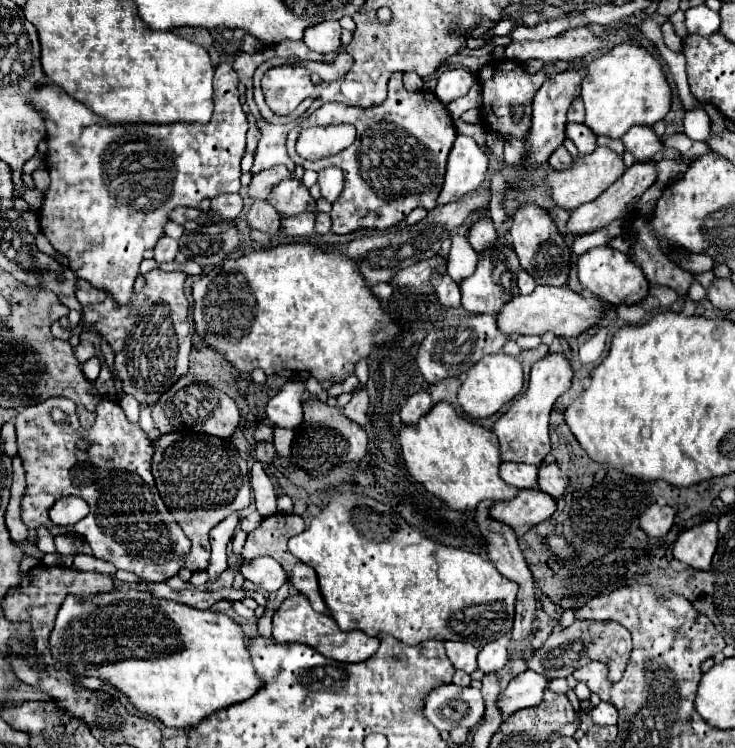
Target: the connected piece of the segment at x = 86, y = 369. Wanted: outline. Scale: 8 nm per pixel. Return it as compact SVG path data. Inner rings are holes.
M93 356L91 360L87 360L87 362L83 364L83 374L85 374L85 378L91 380L91 382L99 376L99 370L101 370L101 360L99 360L97 356Z

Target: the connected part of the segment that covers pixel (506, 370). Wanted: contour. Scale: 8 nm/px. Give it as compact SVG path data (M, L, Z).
M497 352L497 354L487 354L483 356L477 364L471 366L467 378L463 380L459 392L457 392L457 402L461 406L461 410L465 414L469 414L471 418L487 418L495 412L501 410L503 404L507 404L509 400L513 400L521 388L523 388L523 370L517 358L505 354L505 352Z

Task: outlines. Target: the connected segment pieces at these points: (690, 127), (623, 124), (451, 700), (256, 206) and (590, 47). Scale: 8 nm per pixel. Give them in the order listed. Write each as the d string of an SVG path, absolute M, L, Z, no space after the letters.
M691 110L685 112L683 118L683 130L691 140L707 140L711 136L711 122L705 110Z
M625 42L615 46L613 50L605 52L599 58L593 58L587 62L587 76L581 84L581 98L585 102L585 126L593 130L597 136L607 136L607 138L621 138L631 126L653 126L665 114L669 112L671 104L671 90L669 84L661 72L661 62L647 52L643 46L635 42Z
M445 684L429 694L423 710L439 732L453 730L455 726L473 728L485 714L485 700L479 688Z
M255 200L251 204L251 210L247 212L247 222L251 228L273 236L273 230L281 226L281 216L271 208L267 200Z
M573 28L558 37L547 40L529 40L529 42L511 42L505 48L505 56L511 60L525 62L529 59L541 60L543 64L555 61L573 62L575 58L583 58L603 46L603 38L593 36L587 28Z

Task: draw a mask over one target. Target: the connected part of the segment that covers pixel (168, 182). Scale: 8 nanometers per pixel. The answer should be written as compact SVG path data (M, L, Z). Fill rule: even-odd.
M219 64L215 68L215 112L207 126L173 124L173 126L149 126L149 124L99 124L97 114L85 104L75 102L65 90L55 84L39 86L31 94L35 110L45 118L49 134L47 166L51 172L51 186L43 192L43 204L39 210L39 224L55 250L63 252L71 260L73 272L87 280L97 290L111 294L117 304L127 306L131 302L133 282L139 274L139 264L145 250L155 248L157 240L165 234L163 226L169 222L169 214L177 206L199 208L201 200L211 198L211 192L239 192L241 188L241 158L245 154L247 118L239 102L237 72L231 64Z

